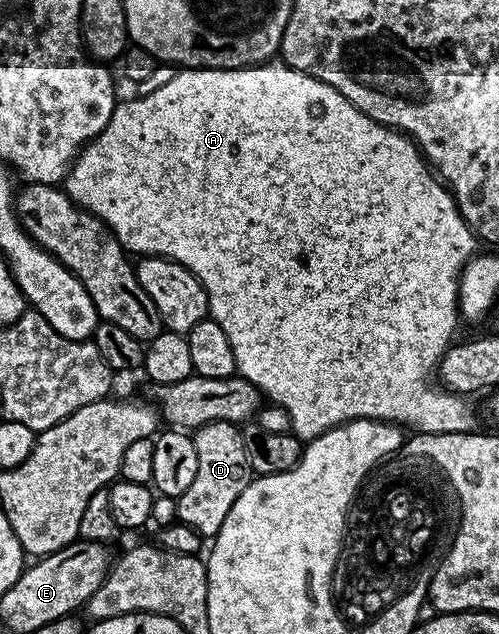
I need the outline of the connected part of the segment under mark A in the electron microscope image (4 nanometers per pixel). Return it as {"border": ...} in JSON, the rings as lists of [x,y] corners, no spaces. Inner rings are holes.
{"border":[[[272,60],[264,62],[261,66],[246,66],[236,70],[180,69],[175,73],[169,84],[162,85],[157,91],[151,92],[143,98],[119,102],[116,105],[109,124],[93,141],[88,142],[79,151],[78,158],[72,162],[65,179],[65,189],[70,198],[80,208],[98,216],[115,233],[116,240],[120,242],[124,250],[135,256],[172,258],[174,262],[180,262],[185,268],[189,268],[189,272],[193,272],[193,276],[197,276],[197,280],[203,285],[207,293],[210,317],[214,318],[217,324],[221,324],[221,328],[225,328],[225,336],[229,336],[229,344],[233,344],[233,356],[235,357],[238,377],[257,387],[260,395],[267,397],[268,394],[271,397],[268,399],[273,400],[274,405],[283,406],[290,412],[291,428],[299,439],[310,440],[316,438],[324,434],[326,430],[331,430],[334,426],[342,426],[343,423],[352,422],[358,418],[375,418],[378,422],[393,422],[403,428],[412,426],[410,428],[412,431],[421,434],[470,434],[476,429],[475,414],[467,407],[468,399],[452,394],[450,390],[433,381],[433,375],[439,369],[439,362],[443,358],[444,352],[446,352],[448,346],[452,345],[453,339],[456,337],[456,335],[454,336],[455,321],[460,321],[461,318],[459,312],[459,274],[462,273],[465,263],[476,253],[476,236],[465,224],[454,196],[433,173],[426,158],[420,154],[418,146],[407,135],[399,133],[398,130],[392,130],[390,126],[383,126],[377,120],[365,116],[365,112],[361,112],[353,104],[349,104],[349,100],[345,100],[345,96],[341,96],[341,92],[337,92],[337,88],[333,88],[305,72],[294,70],[282,60]]]}

